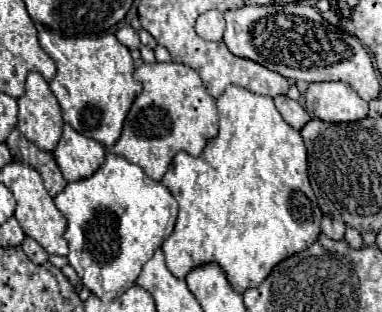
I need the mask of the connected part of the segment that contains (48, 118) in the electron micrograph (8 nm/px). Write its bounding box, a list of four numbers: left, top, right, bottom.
[18,72,62,152]

